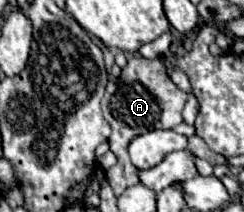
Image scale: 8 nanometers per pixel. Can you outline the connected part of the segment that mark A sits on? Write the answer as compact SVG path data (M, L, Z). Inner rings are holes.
M135 56L129 60L129 64L123 68L119 78L111 78L107 84L107 92L101 100L103 108L103 118L111 126L111 136L109 136L109 148L117 156L117 164L105 170L105 176L113 188L113 192L119 196L127 186L139 184L139 174L137 168L129 160L127 144L135 136L141 136L143 132L149 130L159 130L159 128L175 128L177 124L183 122L183 106L187 102L187 94L181 92L165 74L163 64L159 60L147 60L143 56Z

